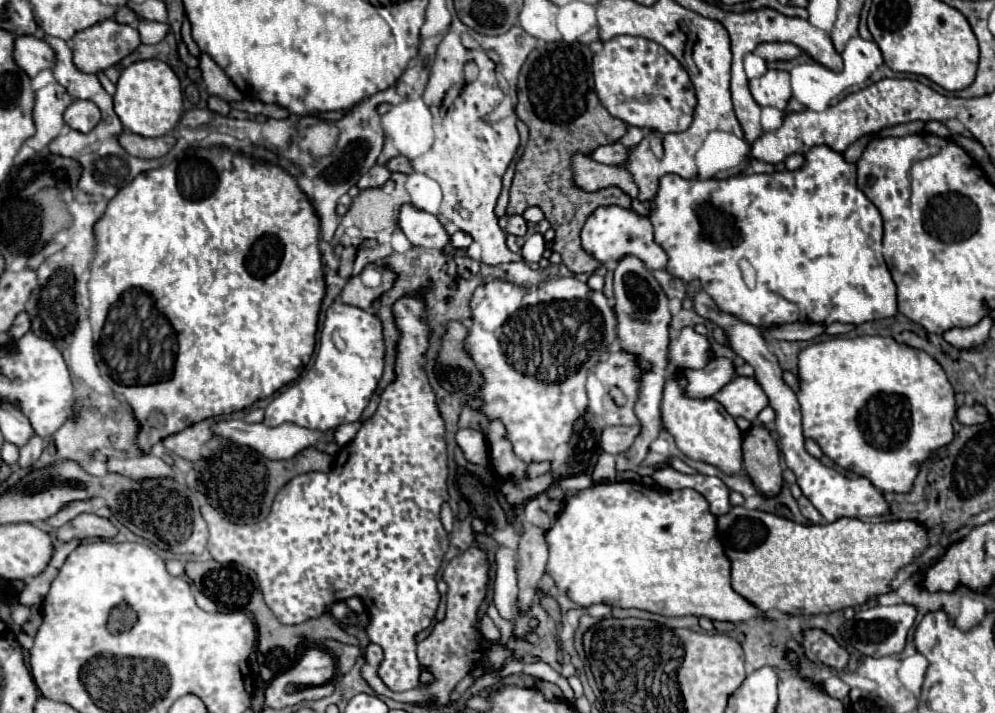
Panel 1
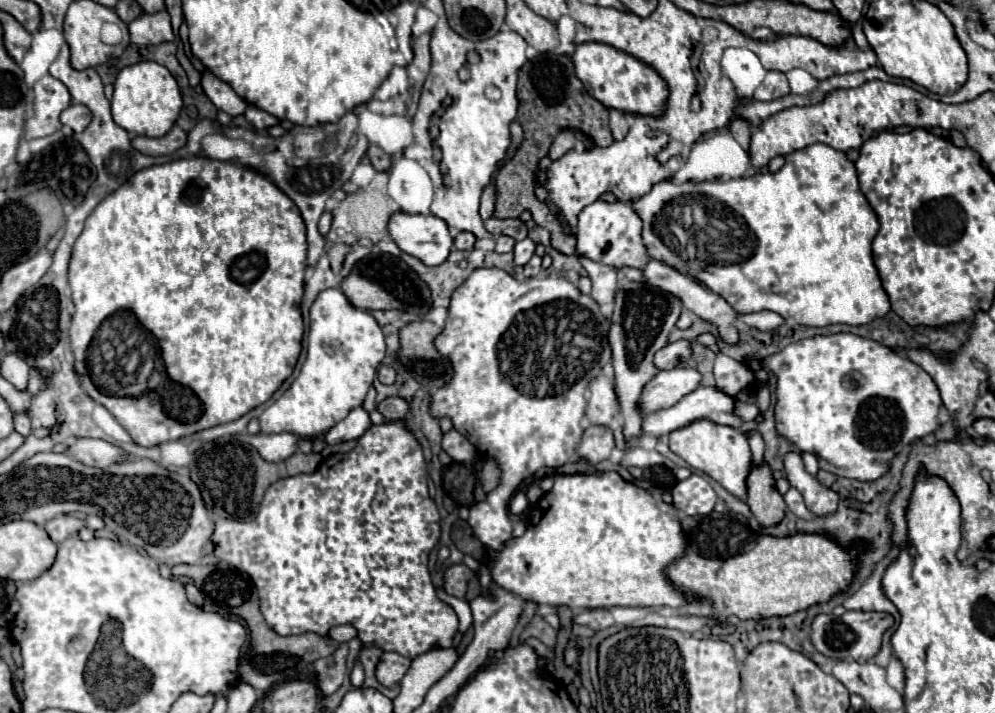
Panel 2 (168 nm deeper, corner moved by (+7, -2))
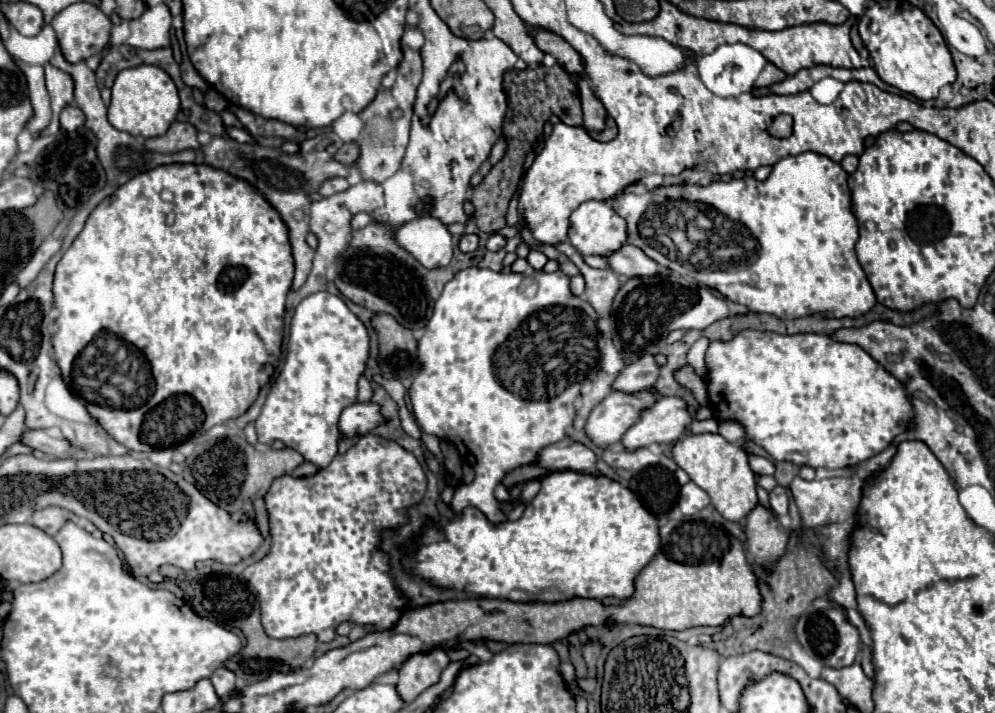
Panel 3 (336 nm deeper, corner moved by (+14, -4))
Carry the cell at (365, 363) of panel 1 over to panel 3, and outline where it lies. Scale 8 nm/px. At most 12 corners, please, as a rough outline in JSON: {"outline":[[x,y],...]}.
{"outline":[[326,290],[290,322],[256,420],[306,462],[338,454],[366,368],[364,324]]}

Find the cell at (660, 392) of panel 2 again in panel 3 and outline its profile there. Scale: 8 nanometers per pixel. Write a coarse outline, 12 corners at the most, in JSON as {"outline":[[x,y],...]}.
{"outline":[[610,392],[588,416],[586,436],[616,444],[656,394]]}

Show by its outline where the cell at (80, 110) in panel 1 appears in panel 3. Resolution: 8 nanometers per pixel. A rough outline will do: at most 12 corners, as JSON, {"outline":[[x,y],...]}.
{"outline":[[68,106],[60,114],[60,126],[74,132],[84,126],[84,112]]}

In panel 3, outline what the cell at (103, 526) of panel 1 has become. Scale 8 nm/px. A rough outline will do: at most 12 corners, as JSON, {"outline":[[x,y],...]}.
{"outline":[[62,508],[36,510],[30,524],[54,534],[66,524]]}

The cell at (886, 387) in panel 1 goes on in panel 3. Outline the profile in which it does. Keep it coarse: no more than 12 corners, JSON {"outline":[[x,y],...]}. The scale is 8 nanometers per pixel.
{"outline":[[826,334],[706,350],[718,422],[776,462],[872,458],[904,386]]}

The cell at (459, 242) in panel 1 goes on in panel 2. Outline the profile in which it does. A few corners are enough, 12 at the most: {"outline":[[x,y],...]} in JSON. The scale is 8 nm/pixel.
{"outline":[[459,232],[455,236],[457,250],[471,250],[475,236],[471,232]]}

